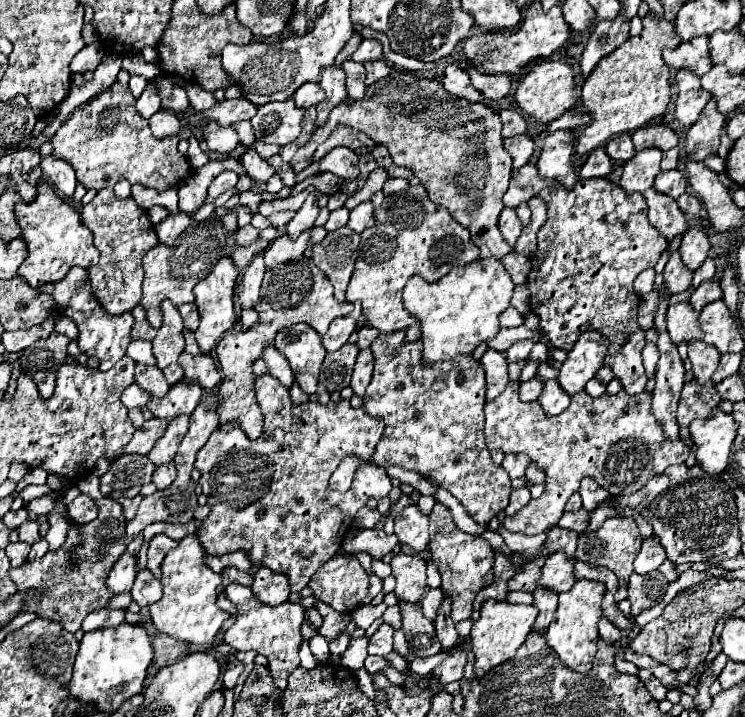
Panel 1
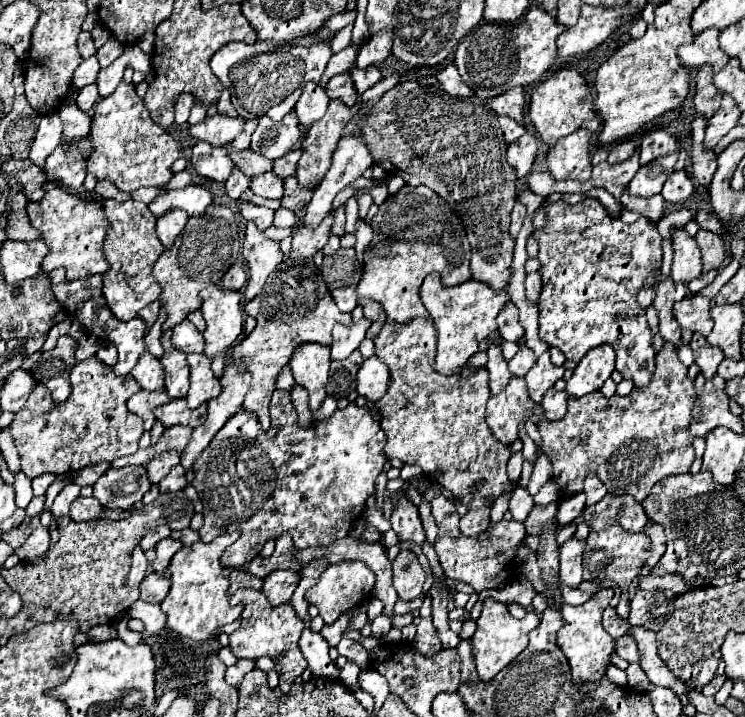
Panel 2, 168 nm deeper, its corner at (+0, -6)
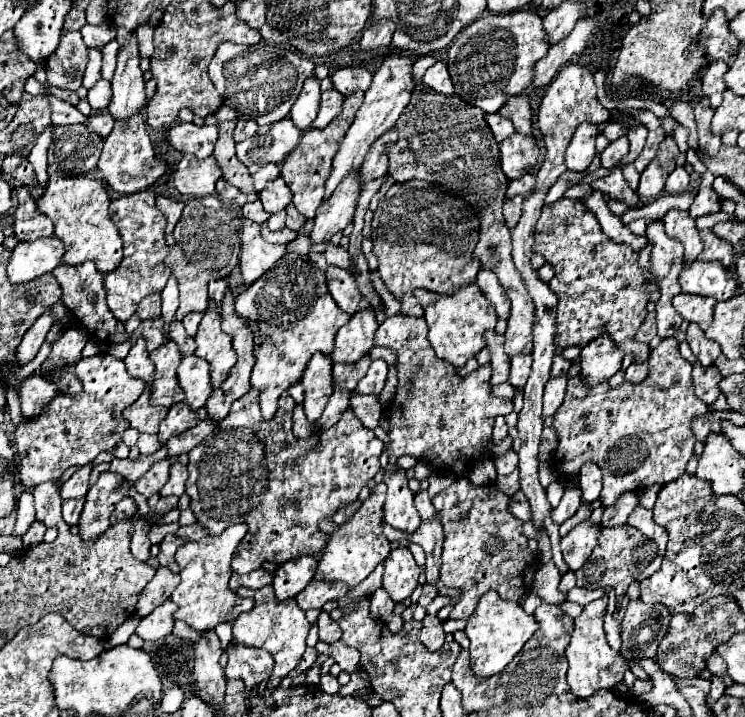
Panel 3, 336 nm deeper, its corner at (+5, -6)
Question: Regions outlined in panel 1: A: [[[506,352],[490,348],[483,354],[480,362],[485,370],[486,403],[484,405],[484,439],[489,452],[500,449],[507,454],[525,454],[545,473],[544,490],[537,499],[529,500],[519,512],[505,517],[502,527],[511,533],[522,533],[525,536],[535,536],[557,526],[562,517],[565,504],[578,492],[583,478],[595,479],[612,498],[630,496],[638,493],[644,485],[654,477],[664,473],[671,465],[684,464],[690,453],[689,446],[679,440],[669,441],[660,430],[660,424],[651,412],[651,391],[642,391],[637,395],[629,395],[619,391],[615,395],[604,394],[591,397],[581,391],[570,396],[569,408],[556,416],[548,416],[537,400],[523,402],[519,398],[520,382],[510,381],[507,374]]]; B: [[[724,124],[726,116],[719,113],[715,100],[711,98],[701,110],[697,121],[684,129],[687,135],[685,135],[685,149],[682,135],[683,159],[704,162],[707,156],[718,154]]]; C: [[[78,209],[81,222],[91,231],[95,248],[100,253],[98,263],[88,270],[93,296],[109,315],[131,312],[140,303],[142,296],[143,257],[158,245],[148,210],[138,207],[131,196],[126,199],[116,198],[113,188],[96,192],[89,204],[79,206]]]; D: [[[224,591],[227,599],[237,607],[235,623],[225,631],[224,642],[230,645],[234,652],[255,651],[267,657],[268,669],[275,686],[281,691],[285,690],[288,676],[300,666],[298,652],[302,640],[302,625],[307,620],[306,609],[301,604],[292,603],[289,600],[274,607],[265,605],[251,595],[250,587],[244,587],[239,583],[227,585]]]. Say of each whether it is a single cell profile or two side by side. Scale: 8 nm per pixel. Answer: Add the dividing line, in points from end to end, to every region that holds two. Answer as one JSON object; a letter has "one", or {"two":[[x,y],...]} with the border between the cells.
{"A":{"two":[[510,381],[493,400],[486,402]]},"B":"one","C":"one","D":"one"}

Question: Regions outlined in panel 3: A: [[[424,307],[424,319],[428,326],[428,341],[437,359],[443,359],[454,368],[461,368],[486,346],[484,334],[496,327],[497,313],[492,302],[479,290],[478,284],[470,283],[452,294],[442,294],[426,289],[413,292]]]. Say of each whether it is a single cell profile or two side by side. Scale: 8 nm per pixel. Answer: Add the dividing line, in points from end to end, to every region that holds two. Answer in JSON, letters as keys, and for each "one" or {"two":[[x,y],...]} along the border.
{"A":"one"}

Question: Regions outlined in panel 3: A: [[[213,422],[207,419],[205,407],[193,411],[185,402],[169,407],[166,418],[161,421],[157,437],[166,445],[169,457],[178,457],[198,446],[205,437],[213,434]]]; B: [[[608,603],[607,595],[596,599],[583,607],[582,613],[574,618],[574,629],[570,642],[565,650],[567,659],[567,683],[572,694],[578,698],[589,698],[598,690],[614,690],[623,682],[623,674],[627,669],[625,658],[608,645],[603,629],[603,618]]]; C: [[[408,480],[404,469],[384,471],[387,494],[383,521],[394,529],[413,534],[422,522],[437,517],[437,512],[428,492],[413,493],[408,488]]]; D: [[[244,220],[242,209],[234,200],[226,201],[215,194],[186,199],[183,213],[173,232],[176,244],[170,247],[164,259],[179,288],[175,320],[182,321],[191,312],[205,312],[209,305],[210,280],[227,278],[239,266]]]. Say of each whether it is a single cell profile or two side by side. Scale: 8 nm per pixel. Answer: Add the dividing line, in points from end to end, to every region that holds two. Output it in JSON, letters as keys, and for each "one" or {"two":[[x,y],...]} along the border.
{"A":{"two":[[206,418],[203,418],[181,433],[174,434],[163,444]]},"B":"one","C":{"two":[[415,494],[413,504],[422,521]]},"D":"one"}

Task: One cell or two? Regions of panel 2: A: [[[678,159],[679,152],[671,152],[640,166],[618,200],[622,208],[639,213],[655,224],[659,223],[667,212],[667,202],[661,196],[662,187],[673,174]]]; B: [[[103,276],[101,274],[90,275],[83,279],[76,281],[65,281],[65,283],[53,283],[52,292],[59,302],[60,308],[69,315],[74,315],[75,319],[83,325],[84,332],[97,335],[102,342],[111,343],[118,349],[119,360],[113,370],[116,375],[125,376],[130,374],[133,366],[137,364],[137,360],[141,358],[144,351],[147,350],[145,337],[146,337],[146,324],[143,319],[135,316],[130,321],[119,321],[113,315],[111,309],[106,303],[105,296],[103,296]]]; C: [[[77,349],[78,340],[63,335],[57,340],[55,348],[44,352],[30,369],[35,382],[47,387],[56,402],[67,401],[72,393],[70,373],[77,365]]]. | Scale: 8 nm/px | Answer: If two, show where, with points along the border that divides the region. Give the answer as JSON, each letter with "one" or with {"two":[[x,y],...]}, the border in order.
{"A":{"two":[[627,187],[632,194],[638,196],[649,197],[660,194]]},"B":"one","C":"one"}

